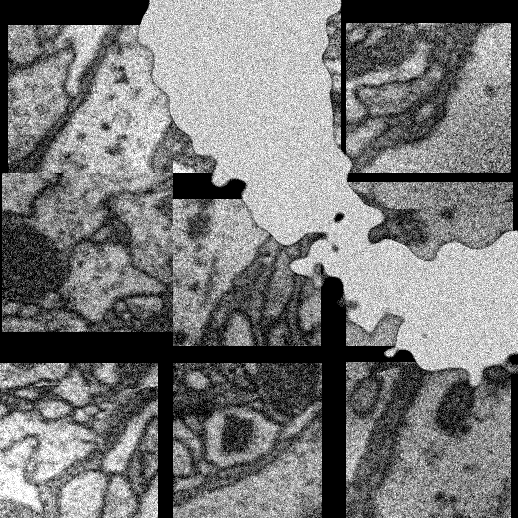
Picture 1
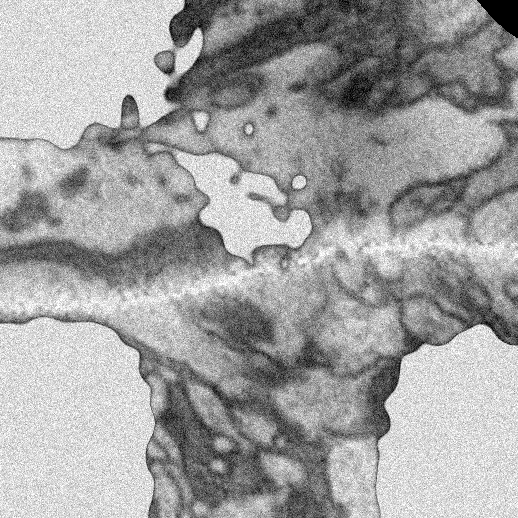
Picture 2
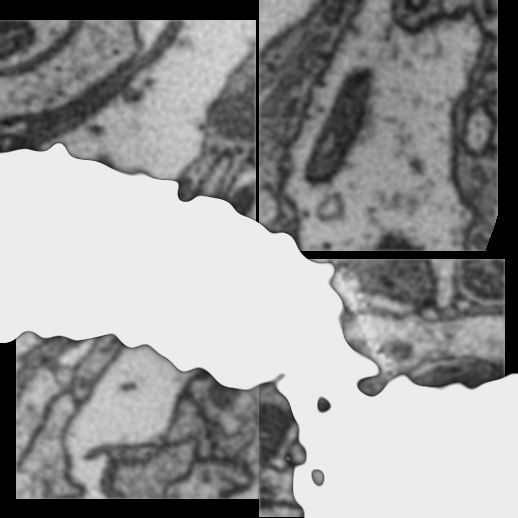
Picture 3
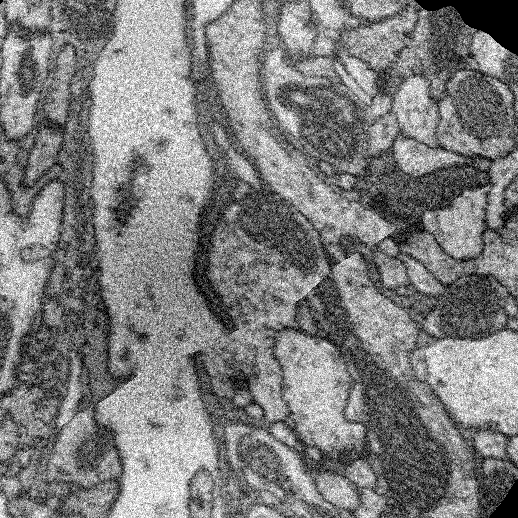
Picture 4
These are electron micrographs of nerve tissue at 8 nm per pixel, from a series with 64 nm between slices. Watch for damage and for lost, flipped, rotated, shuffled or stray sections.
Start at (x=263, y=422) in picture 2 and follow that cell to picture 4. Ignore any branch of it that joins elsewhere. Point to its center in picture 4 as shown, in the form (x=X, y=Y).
(x=392, y=271)

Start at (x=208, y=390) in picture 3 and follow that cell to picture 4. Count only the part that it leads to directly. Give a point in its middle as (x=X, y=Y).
(x=83, y=453)

